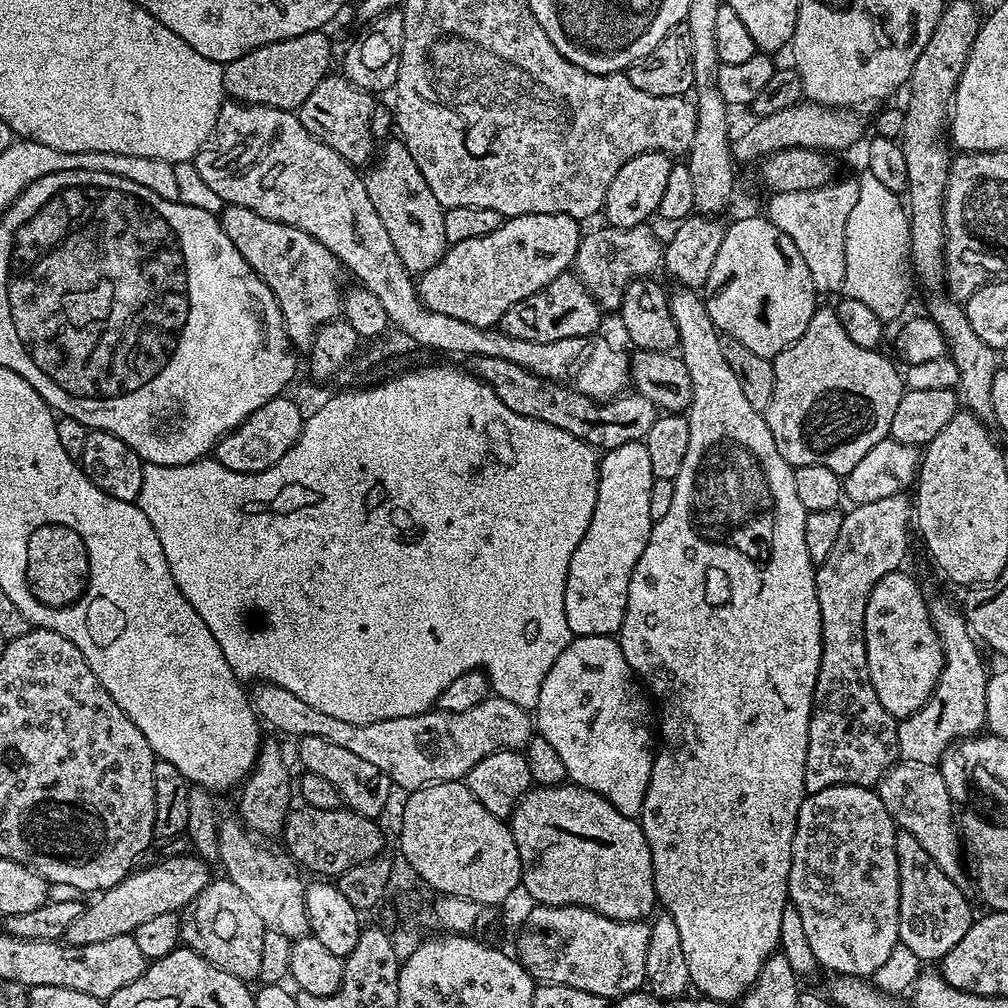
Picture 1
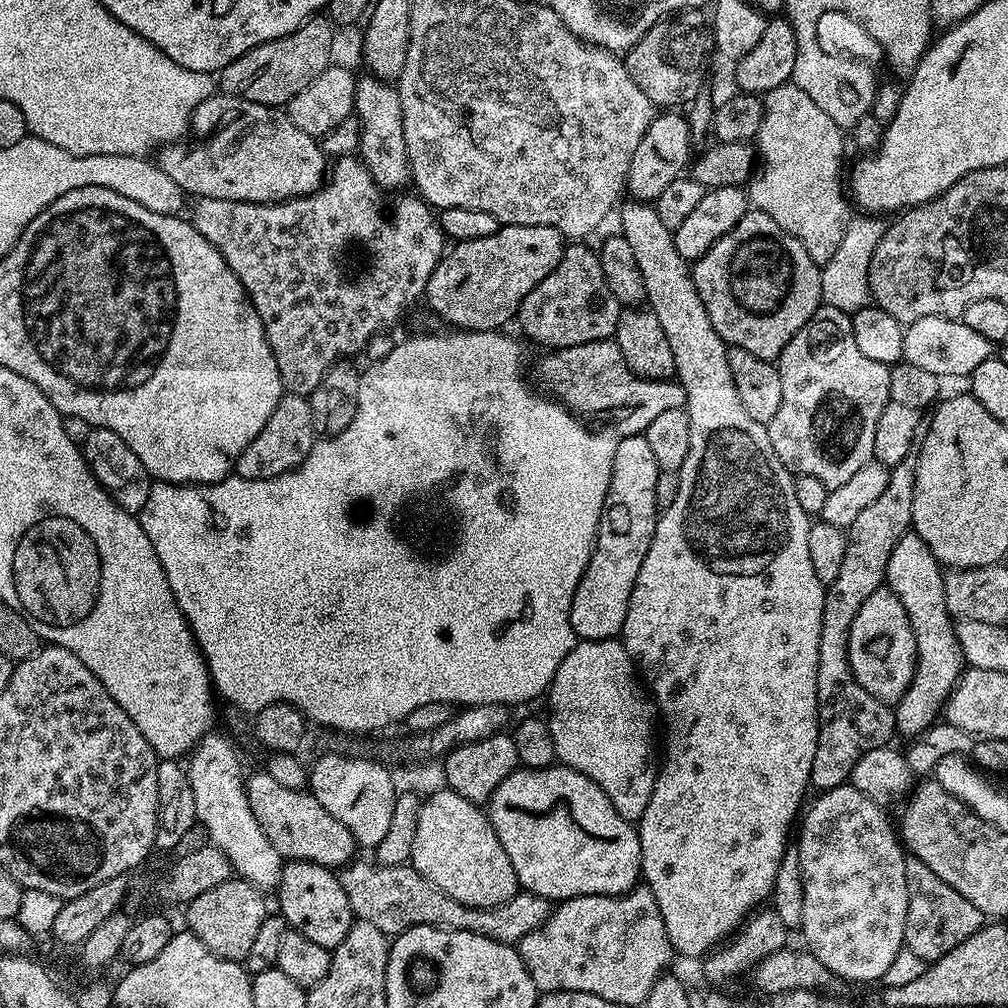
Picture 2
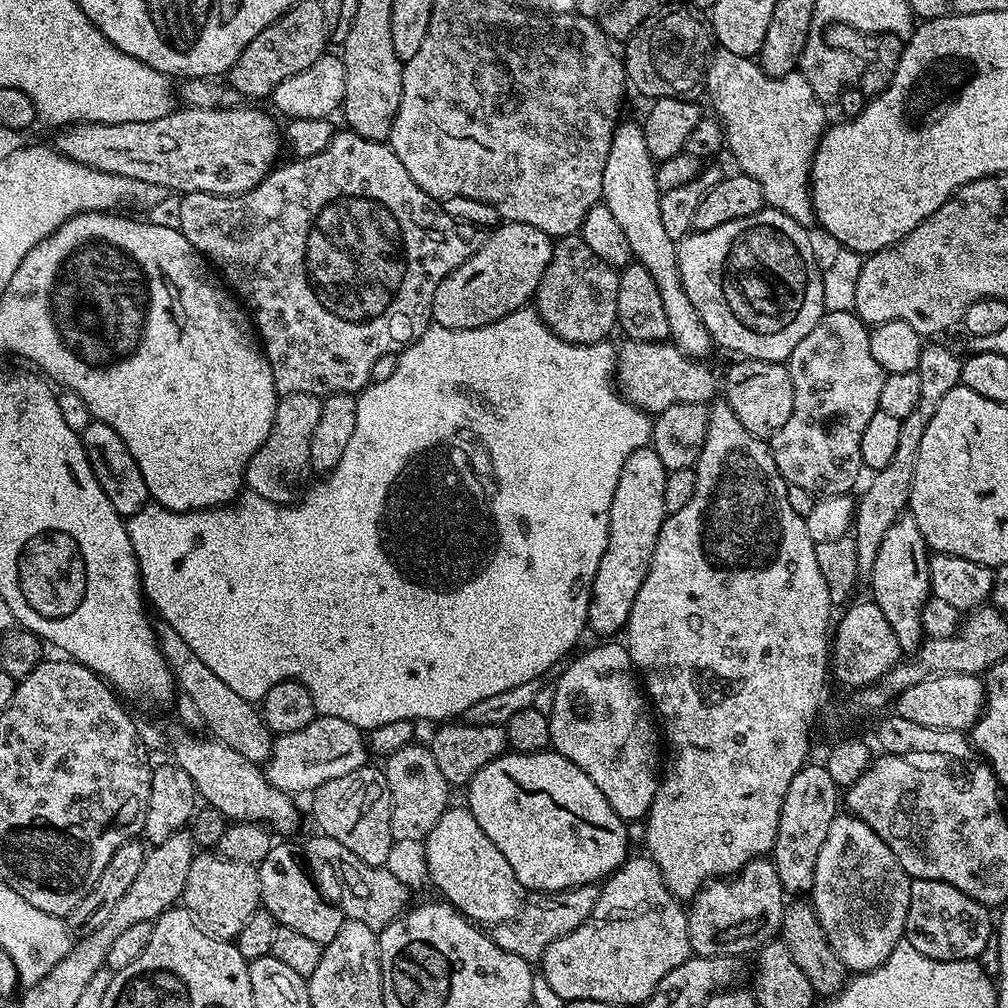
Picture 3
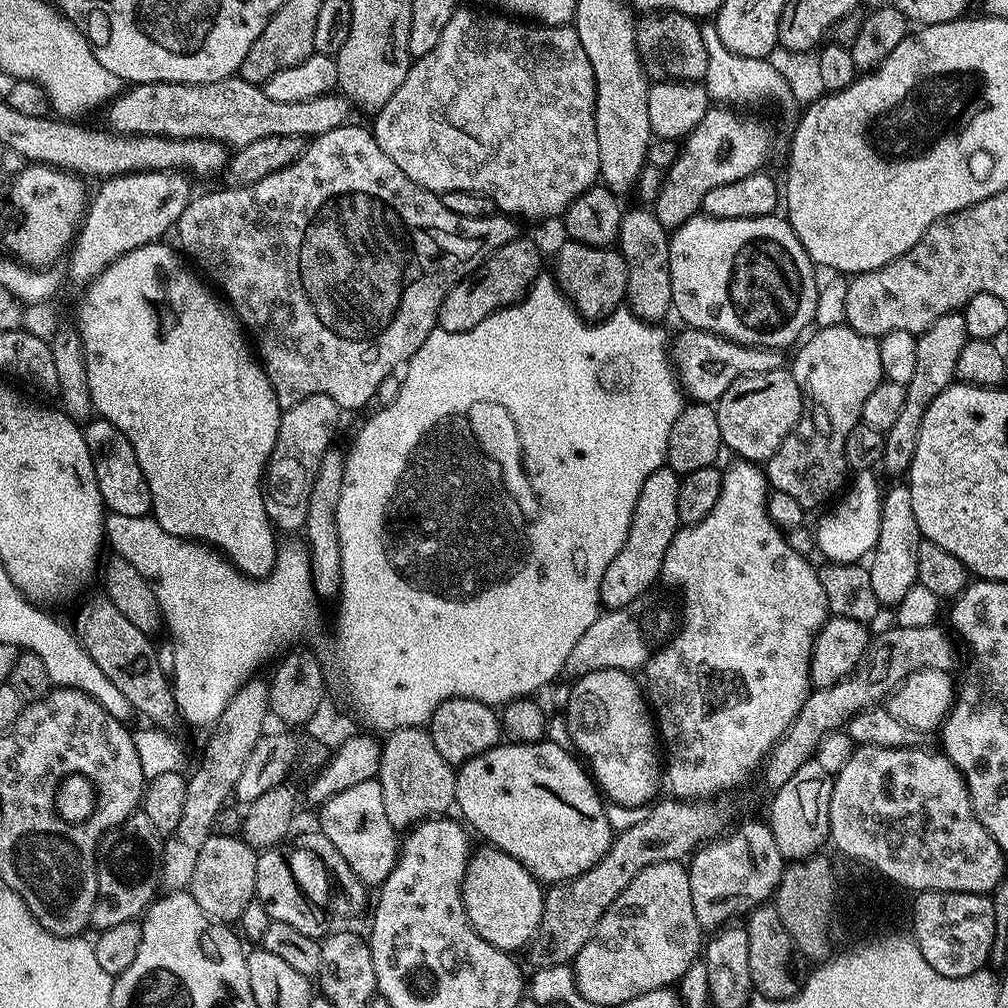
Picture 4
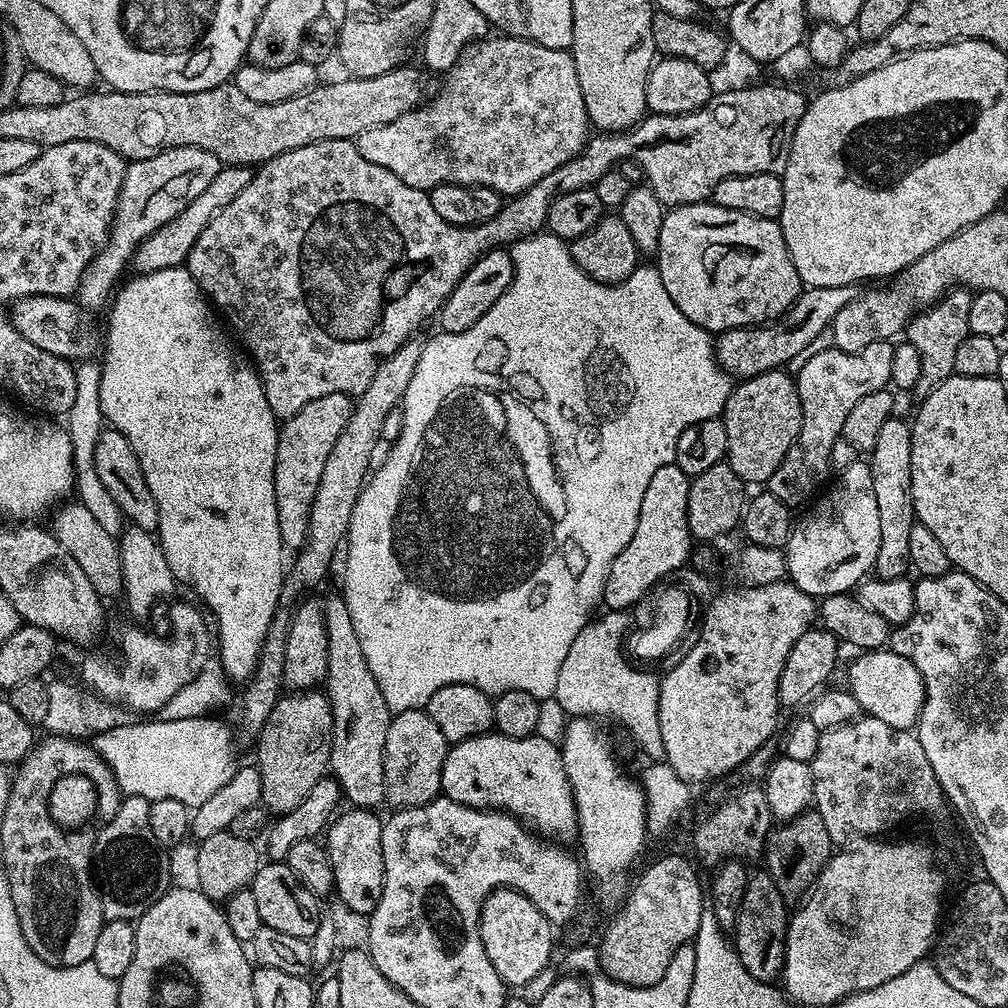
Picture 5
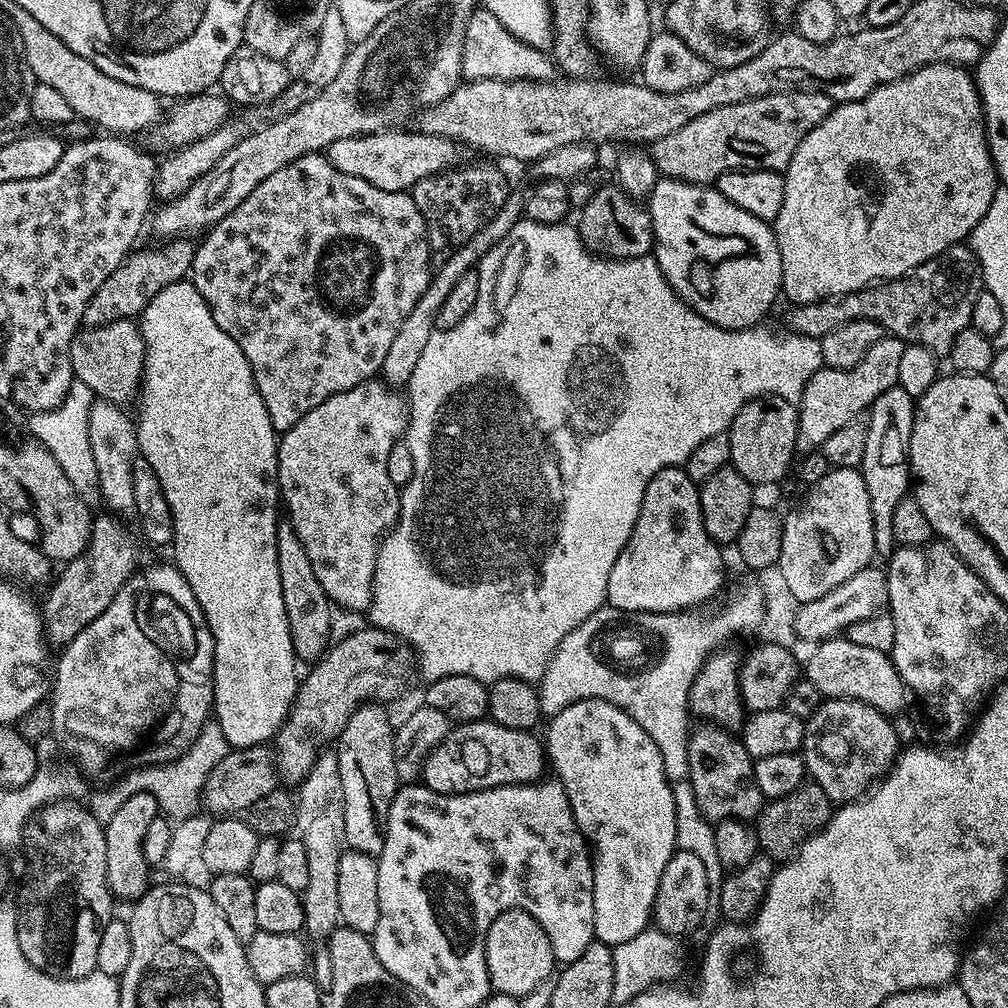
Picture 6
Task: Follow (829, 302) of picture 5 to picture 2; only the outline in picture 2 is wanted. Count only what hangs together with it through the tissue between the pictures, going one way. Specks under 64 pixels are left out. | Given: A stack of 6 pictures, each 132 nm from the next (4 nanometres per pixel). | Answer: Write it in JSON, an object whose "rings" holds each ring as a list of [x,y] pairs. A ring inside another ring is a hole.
{"rings":[[[615,339],[548,350],[543,355],[536,364],[535,383],[573,416],[585,422],[597,420],[600,426],[612,423],[611,431],[617,437],[639,436],[654,418],[658,418],[658,414],[685,407],[684,388],[680,383],[675,379],[647,380],[635,376],[630,366],[626,366],[626,358],[622,358],[622,350]]]}

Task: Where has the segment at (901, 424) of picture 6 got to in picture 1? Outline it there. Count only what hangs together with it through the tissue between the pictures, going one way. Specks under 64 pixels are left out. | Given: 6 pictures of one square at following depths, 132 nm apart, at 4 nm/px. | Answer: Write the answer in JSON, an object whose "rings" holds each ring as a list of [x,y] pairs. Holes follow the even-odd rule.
{"rings":[[[934,598],[928,600],[928,609],[930,610],[930,618],[932,619],[932,625],[934,630],[938,634],[940,639],[940,645],[944,651],[944,665],[942,666],[942,674],[940,675],[940,680],[936,684],[936,689],[933,690],[931,698],[924,703],[923,706],[914,714],[903,717],[897,723],[896,729],[898,730],[898,746],[900,747],[899,759],[901,761],[910,764],[927,764],[929,766],[939,765],[940,761],[943,760],[944,756],[947,754],[948,749],[959,744],[961,740],[969,739],[977,734],[983,733],[985,731],[988,719],[986,718],[986,690],[988,689],[988,677],[990,675],[989,669],[984,669],[984,660],[980,657],[981,649],[978,647],[978,641],[972,634],[972,629],[968,627],[967,622],[965,622],[961,611],[956,607],[952,608],[952,604],[948,600],[934,600]]]}

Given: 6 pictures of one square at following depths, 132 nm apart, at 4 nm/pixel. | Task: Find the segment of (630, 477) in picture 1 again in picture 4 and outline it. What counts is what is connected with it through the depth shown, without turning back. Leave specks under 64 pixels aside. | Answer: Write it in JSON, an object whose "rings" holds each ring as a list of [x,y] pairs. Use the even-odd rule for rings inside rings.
{"rings":[[[670,467],[654,470],[646,482],[642,482],[642,490],[638,494],[638,502],[634,506],[634,514],[630,522],[630,530],[622,550],[614,554],[614,562],[606,566],[606,574],[602,574],[600,583],[600,602],[605,609],[626,606],[635,599],[643,597],[652,583],[660,580],[662,562],[666,558],[666,546],[674,538],[677,528],[681,527],[678,518],[678,490],[681,477]]]}

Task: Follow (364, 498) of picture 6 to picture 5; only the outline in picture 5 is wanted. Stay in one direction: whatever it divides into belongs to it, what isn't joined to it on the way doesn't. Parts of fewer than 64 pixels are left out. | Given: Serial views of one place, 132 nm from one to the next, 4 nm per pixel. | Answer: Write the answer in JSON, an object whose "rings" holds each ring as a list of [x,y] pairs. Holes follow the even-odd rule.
{"rings":[[[325,394],[323,398],[314,398],[314,402],[306,402],[298,414],[279,425],[278,454],[274,462],[274,498],[278,502],[278,530],[285,549],[299,550],[308,537],[308,515],[322,478],[322,466],[326,466],[330,450],[334,450],[334,442],[338,442],[338,436],[350,418],[353,403],[353,397],[346,394]]]}

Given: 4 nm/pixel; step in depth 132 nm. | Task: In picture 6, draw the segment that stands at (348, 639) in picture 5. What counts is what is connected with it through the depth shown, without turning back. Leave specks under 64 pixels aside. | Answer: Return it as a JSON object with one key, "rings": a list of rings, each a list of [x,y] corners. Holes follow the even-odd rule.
{"rings":[[[369,702],[346,722],[334,744],[345,794],[345,845],[351,851],[379,857],[384,845],[384,827],[388,821],[390,802],[396,796],[396,751],[394,720],[388,717],[383,703]]]}

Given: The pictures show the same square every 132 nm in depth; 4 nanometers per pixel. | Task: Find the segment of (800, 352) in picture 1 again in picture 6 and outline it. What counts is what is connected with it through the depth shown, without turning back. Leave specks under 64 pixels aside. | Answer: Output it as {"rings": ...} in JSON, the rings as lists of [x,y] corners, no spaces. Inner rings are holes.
{"rings":[[[885,334],[881,340],[874,342],[874,346],[870,346],[870,350],[866,350],[866,358],[862,358],[858,366],[850,366],[850,370],[821,366],[817,370],[810,382],[806,382],[806,390],[802,390],[798,401],[800,421],[796,446],[801,453],[823,449],[830,434],[846,426],[846,422],[867,413],[878,394],[886,394],[886,390],[897,387],[898,366],[902,362],[904,345],[904,341],[897,336]]]}

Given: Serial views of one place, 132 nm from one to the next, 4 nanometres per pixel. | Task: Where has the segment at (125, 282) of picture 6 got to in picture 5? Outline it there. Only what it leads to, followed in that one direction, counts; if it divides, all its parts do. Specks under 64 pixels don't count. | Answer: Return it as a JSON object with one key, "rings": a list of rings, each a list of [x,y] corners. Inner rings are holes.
{"rings":[[[243,164],[220,167],[218,174],[214,174],[213,180],[206,186],[206,190],[202,190],[202,194],[198,194],[198,198],[194,198],[194,202],[186,206],[186,210],[174,214],[174,218],[170,218],[166,226],[158,226],[154,234],[150,234],[136,247],[136,253],[132,255],[130,261],[131,271],[139,274],[181,267],[187,261],[190,250],[194,250],[198,234],[206,230],[210,218],[214,218],[214,214],[218,214],[218,210],[222,210],[226,202],[234,202],[234,198],[238,198],[238,194],[246,190],[246,186],[252,181],[252,174],[253,169]]]}

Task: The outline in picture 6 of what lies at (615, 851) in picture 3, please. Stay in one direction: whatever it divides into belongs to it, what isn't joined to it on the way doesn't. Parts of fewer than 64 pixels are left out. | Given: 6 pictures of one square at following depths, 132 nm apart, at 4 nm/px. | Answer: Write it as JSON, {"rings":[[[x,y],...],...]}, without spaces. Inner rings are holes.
{"rings":[[[492,719],[456,724],[423,762],[424,787],[447,796],[481,792],[507,784],[529,784],[538,780],[546,766],[546,753],[539,735],[498,726]]]}

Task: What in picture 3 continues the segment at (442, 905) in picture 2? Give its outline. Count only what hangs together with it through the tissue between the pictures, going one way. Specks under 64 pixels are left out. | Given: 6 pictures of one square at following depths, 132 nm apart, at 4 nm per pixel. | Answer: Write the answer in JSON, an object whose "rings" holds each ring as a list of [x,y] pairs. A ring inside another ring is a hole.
{"rings":[[[323,834],[315,835],[308,840],[308,852],[312,856],[317,856],[322,863],[329,864],[336,871],[336,880],[340,883],[338,900],[347,919],[366,922],[366,926],[379,930],[404,915],[410,904],[408,901],[409,885],[407,883],[404,885],[391,872],[391,867],[370,866],[366,862],[362,862],[362,858],[358,858],[358,854],[346,850],[346,846],[342,846],[342,842],[337,842],[335,838]],[[583,884],[557,892],[533,892],[512,920],[491,925],[490,935],[506,954],[518,954],[518,958],[529,962],[539,961],[550,942],[562,938],[562,934],[570,934],[570,930],[582,926],[582,922],[590,918],[590,910],[594,910],[594,902],[598,902],[599,897],[600,888],[596,884]]]}

